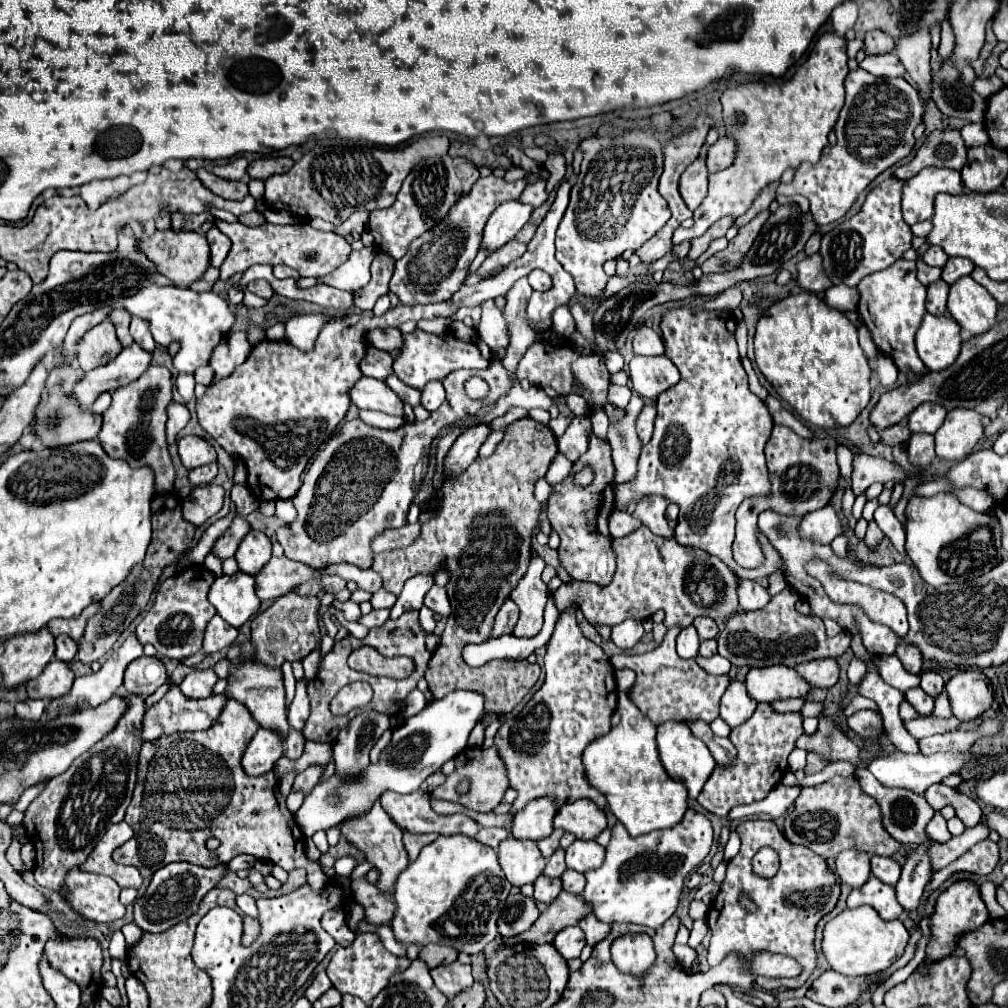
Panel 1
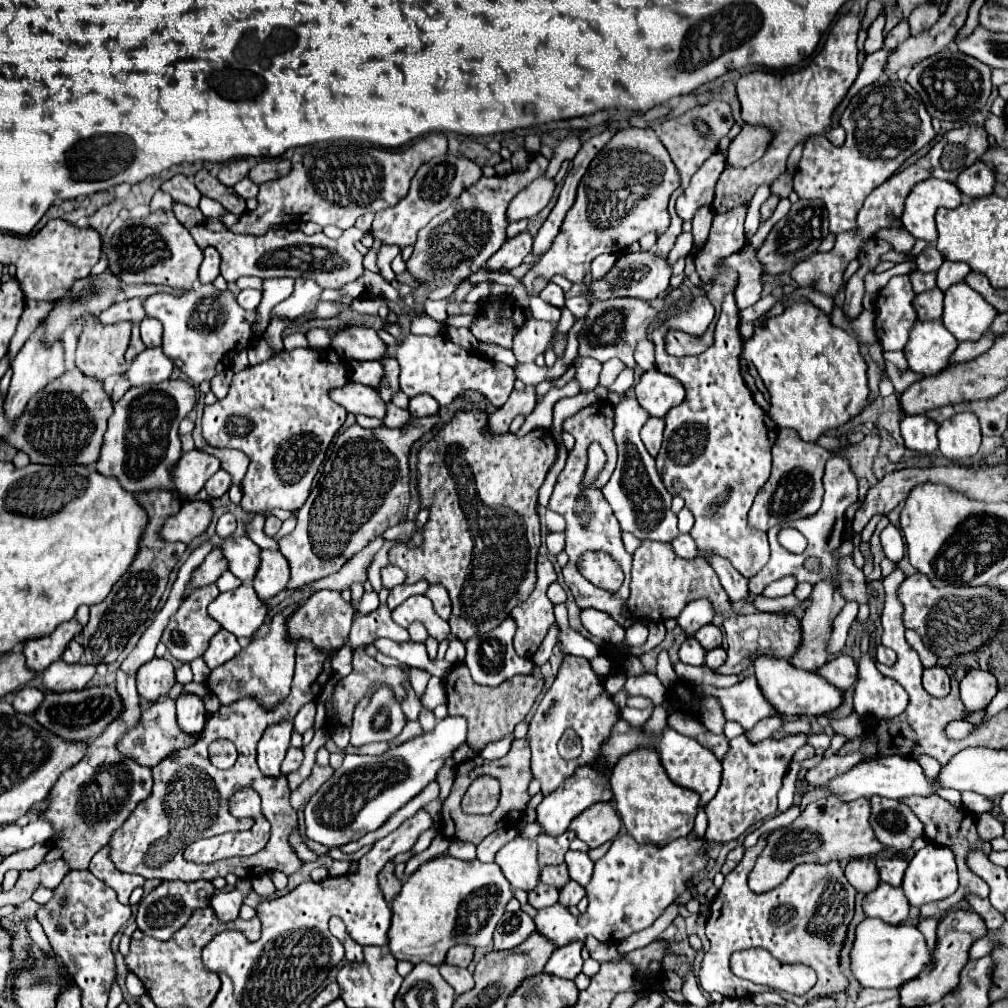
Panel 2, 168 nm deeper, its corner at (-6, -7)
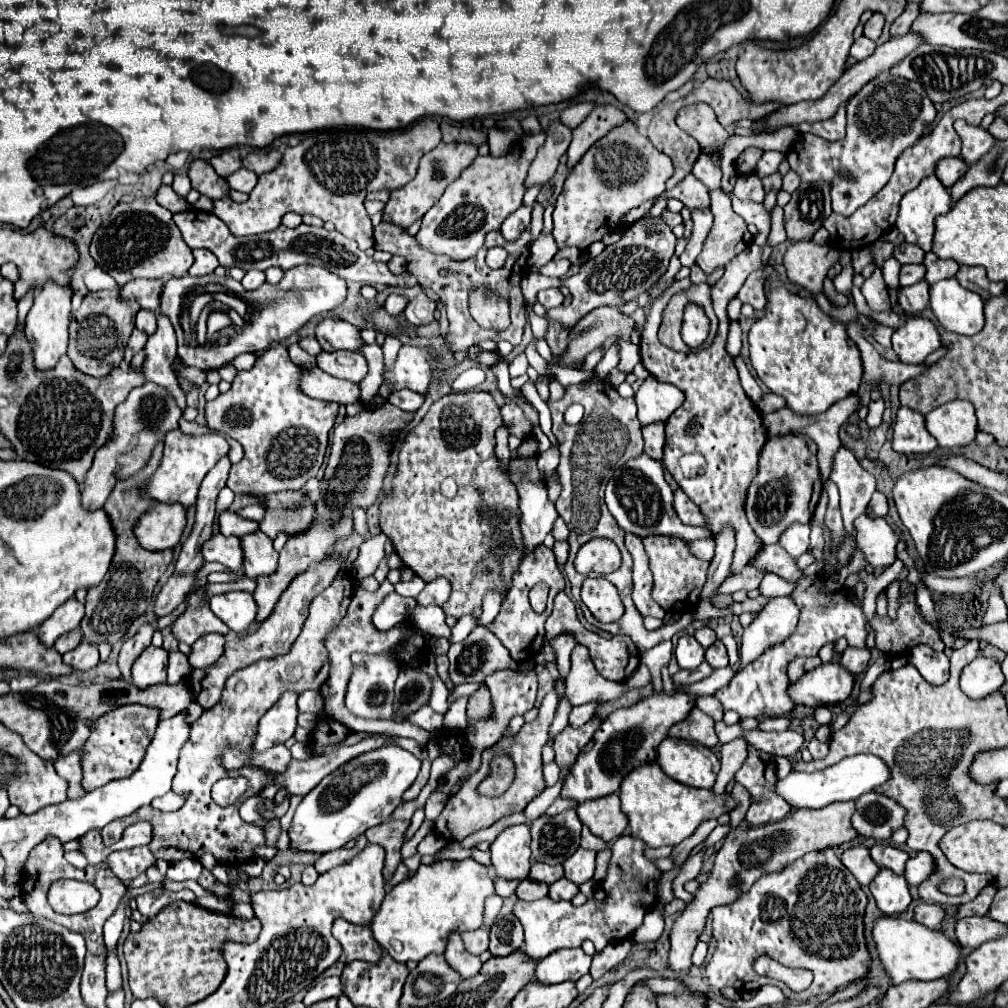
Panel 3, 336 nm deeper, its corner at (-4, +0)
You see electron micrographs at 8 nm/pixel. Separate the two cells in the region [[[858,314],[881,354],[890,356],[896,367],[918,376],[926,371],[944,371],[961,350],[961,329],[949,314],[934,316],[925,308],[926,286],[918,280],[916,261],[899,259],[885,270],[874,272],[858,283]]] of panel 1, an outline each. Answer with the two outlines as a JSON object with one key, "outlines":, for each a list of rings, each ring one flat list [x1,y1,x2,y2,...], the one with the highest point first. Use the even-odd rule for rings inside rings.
{"outlines":[[[899,259,885,270,874,272,858,283,858,314,881,354,890,356,896,367,918,376,927,371,915,346,915,334,927,314,926,286,918,280,916,261]],[[949,314,924,315,915,334,915,346,927,371,944,371,956,361,961,350,961,329]]]}

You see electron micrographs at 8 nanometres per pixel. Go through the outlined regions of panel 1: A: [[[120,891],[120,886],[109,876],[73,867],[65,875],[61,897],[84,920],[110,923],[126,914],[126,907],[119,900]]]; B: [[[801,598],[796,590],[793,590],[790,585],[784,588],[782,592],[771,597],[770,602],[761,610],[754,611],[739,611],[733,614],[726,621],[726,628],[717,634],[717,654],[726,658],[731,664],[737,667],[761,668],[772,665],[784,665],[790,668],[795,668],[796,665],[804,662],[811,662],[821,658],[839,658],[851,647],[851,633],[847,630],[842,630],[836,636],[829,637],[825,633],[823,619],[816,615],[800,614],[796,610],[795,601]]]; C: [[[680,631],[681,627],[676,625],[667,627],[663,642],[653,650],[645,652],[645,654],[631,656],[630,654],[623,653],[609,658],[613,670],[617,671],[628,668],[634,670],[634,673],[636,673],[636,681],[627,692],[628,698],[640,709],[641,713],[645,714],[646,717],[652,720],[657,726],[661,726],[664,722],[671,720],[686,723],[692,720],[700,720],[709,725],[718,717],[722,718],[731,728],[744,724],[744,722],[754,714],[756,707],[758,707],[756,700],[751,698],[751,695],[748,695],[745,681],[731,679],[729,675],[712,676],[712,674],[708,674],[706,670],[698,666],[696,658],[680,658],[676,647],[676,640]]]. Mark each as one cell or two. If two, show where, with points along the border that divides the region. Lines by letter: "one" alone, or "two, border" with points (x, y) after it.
A: one
B: one
C: two, border (731, 679), (720, 698), (719, 716)

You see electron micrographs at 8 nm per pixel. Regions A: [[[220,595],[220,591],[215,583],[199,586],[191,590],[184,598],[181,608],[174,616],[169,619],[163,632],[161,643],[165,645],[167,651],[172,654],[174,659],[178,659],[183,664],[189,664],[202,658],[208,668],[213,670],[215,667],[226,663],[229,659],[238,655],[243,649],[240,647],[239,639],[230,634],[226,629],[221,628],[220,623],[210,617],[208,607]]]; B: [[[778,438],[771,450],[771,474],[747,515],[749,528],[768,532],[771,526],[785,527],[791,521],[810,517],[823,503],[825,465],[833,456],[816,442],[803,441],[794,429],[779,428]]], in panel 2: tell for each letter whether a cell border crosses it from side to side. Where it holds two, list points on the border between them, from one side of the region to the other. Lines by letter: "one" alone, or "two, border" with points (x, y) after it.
A: two, border (220, 627), (211, 637), (201, 657)
B: one

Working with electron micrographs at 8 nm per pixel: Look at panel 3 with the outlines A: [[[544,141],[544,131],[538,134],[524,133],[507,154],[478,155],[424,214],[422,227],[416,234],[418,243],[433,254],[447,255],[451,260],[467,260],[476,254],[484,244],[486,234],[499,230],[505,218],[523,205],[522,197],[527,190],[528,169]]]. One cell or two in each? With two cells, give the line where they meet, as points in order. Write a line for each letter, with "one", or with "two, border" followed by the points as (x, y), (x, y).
A: one

